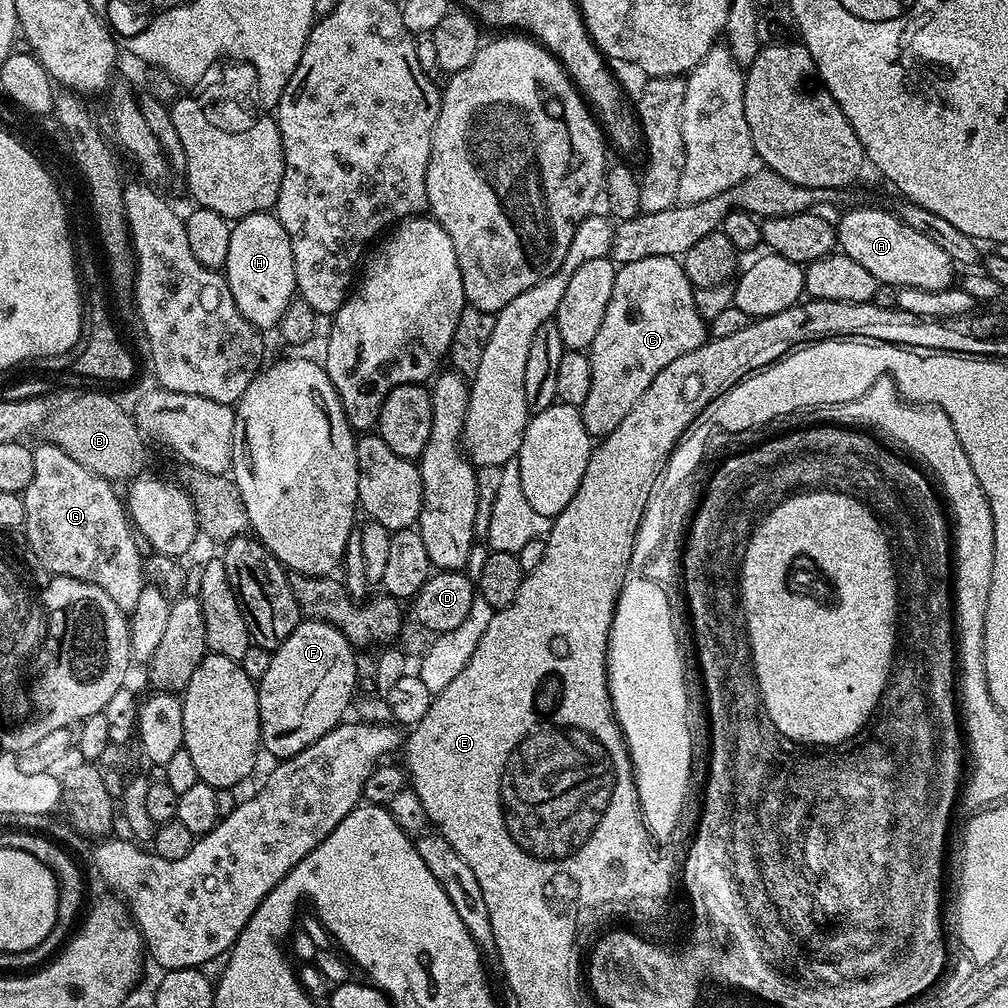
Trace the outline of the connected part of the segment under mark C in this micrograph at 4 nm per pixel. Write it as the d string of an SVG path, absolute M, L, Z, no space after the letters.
M674 256L642 258L617 267L614 290L610 294L602 326L598 326L598 334L594 334L592 347L586 352L590 362L590 394L586 394L586 402L579 405L579 409L582 422L593 438L609 436L618 422L636 408L638 398L646 394L646 386L650 386L650 382L654 382L654 378L658 378L674 358L682 358L682 354L698 350L709 339L709 325L694 306L693 291L694 285L688 280L683 263Z

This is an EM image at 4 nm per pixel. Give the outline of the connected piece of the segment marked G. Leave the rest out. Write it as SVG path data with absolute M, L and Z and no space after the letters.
M40 442L32 448L34 458L34 478L30 486L22 493L24 505L26 506L26 518L22 535L28 539L36 560L52 576L69 576L78 578L82 582L90 582L106 594L126 614L132 613L134 605L142 590L146 587L144 580L145 557L140 556L136 545L137 533L134 531L133 523L129 519L129 512L125 501L115 492L113 481L103 480L102 477L94 475L86 466L78 466L66 450L47 442Z

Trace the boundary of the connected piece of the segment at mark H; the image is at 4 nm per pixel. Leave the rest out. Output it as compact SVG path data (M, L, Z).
M255 212L232 224L230 251L226 254L222 275L230 286L230 294L234 294L234 306L238 306L246 322L261 330L279 325L297 290L290 238L275 214Z

